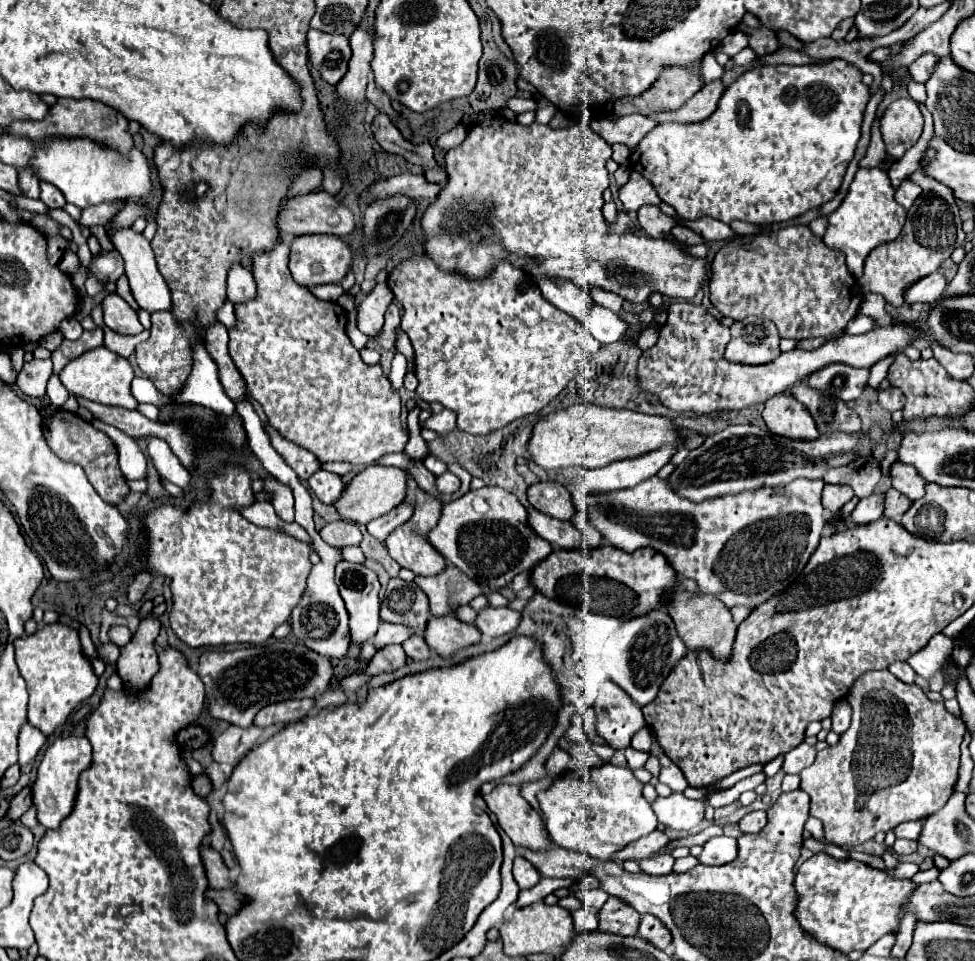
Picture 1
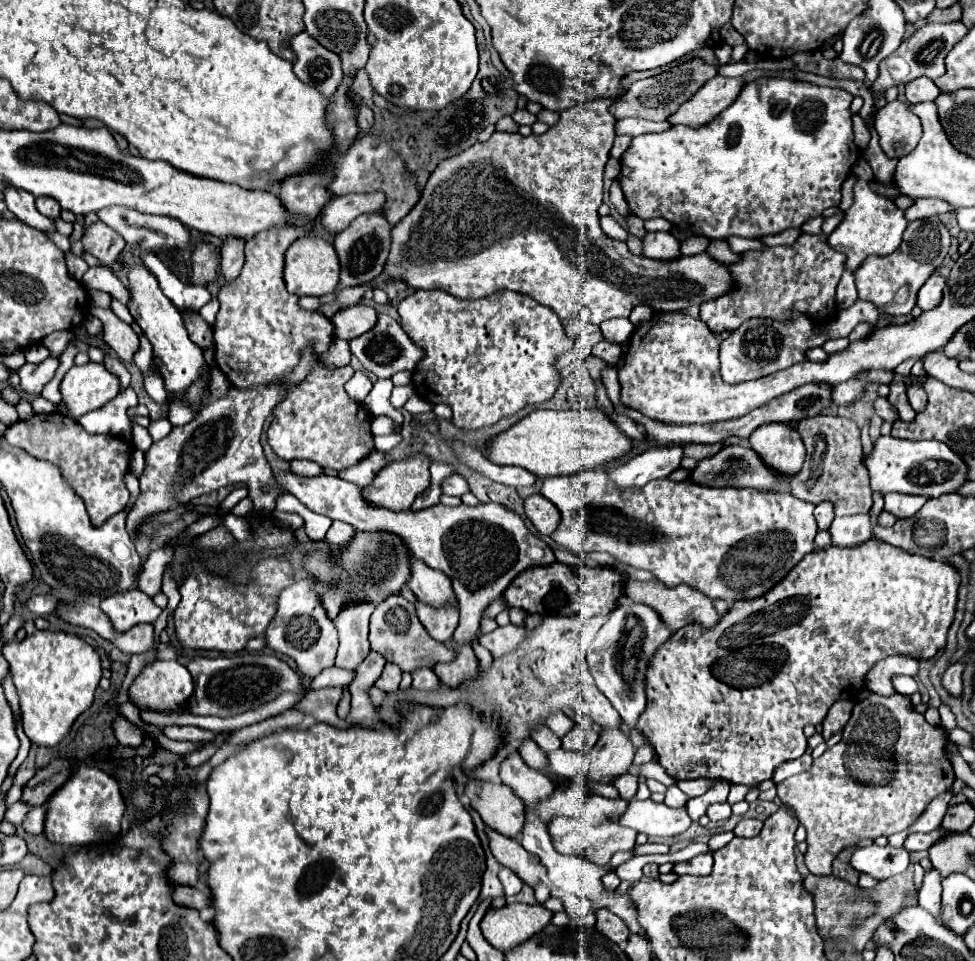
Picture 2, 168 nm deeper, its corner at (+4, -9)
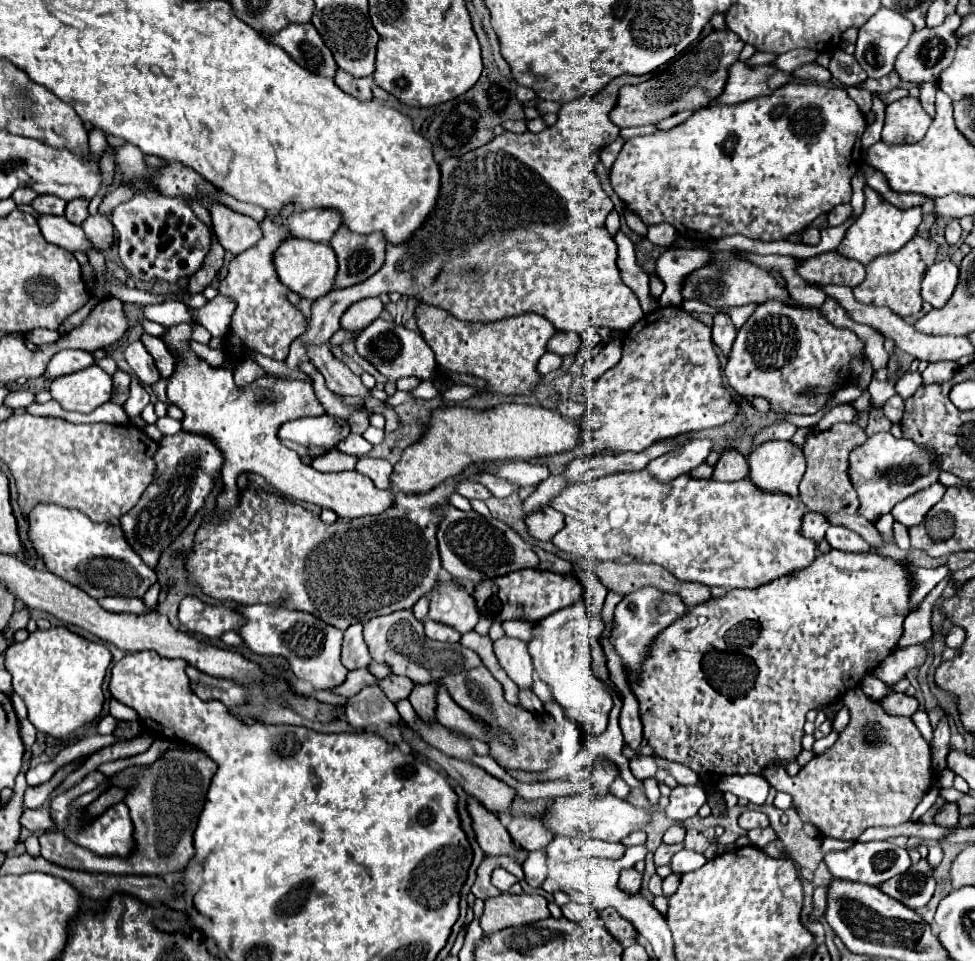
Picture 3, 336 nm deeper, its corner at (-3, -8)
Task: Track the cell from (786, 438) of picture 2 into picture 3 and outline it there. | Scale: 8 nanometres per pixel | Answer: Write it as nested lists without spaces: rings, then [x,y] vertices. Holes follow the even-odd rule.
[[[769,440],[749,454],[749,478],[763,490],[779,490],[797,496],[797,486],[805,472],[801,446],[785,440]]]

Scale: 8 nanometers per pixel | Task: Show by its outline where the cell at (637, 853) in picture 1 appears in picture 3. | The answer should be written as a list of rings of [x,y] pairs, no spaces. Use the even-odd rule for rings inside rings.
[[[673,826],[665,832],[663,836],[663,844],[679,844],[683,842],[683,836],[685,836],[685,828],[679,828],[679,826]]]

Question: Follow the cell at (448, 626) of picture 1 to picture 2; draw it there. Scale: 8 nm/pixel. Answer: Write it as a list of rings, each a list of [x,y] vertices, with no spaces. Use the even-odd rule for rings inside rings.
[[[470,647],[456,649],[456,651],[458,651],[456,661],[440,663],[434,667],[434,673],[438,675],[438,679],[448,687],[458,687],[460,683],[468,679],[476,679],[480,675],[480,667],[474,651]]]

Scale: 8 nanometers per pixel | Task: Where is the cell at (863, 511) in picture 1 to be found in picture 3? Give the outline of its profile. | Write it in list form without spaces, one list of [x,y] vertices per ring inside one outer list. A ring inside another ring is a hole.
[[[831,526],[825,538],[835,550],[843,550],[843,552],[869,552],[871,550],[871,546],[857,532],[851,532],[849,528]]]

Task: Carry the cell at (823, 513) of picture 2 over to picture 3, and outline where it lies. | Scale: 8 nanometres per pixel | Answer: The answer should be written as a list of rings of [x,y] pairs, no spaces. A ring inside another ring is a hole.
[[[807,510],[803,516],[803,528],[801,530],[803,530],[803,536],[821,542],[825,538],[825,532],[829,526],[831,526],[831,522],[827,522],[823,514]]]

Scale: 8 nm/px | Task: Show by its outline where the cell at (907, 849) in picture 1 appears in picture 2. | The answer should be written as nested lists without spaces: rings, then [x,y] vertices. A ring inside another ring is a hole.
[[[874,843],[868,847],[858,847],[848,861],[848,865],[854,871],[868,873],[878,881],[906,871],[908,863],[910,863],[910,857],[904,847],[900,849],[894,849],[890,845],[878,847]]]

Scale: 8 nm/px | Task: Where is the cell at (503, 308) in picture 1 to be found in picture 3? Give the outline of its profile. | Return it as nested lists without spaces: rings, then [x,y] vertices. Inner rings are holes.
[[[423,302],[415,310],[415,320],[425,342],[435,352],[437,370],[443,372],[437,376],[451,380],[449,376],[453,374],[467,374],[485,380],[485,386],[477,388],[477,394],[533,394],[543,378],[537,372],[537,362],[547,352],[549,338],[557,332],[547,318],[533,312],[483,324],[463,322],[455,316],[449,316],[447,310]]]

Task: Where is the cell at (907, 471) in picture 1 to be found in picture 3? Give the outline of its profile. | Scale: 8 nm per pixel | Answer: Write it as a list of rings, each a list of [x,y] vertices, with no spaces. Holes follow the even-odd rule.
[[[933,484],[931,490],[917,492],[917,494],[909,496],[907,500],[901,500],[899,504],[895,504],[891,514],[897,522],[905,524],[907,528],[917,526],[923,520],[923,516],[931,510],[931,506],[935,506],[937,500],[943,498],[943,492],[945,492],[945,486]]]

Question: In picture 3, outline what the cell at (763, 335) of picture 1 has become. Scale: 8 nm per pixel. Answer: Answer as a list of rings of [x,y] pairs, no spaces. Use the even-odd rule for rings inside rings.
[[[773,300],[761,304],[737,332],[725,376],[745,400],[763,396],[775,412],[815,414],[839,384],[849,382],[850,362],[855,356],[864,356],[864,352],[863,343],[854,332],[831,326],[817,308],[799,308]],[[807,388],[815,388],[817,396],[799,398],[799,392]]]

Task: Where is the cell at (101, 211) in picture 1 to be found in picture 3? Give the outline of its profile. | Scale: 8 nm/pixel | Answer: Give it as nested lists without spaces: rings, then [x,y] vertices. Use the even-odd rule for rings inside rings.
[[[135,194],[113,210],[111,222],[119,240],[119,258],[127,272],[139,280],[163,278],[175,282],[177,278],[191,276],[199,270],[209,252],[209,228],[183,200]]]

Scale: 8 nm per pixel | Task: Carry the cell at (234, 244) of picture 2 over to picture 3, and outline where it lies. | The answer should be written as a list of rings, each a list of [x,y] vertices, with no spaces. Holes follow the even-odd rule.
[[[211,204],[209,212],[219,244],[233,256],[239,256],[257,240],[261,240],[261,226],[253,218],[239,214],[223,204]]]

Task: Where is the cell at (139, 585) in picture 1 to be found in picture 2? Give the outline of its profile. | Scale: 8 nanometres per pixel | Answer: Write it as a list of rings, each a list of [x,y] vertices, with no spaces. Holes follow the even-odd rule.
[[[130,589],[126,593],[118,593],[108,599],[102,599],[100,609],[112,619],[116,631],[128,631],[136,623],[146,623],[144,617],[152,617],[148,623],[156,621],[158,607],[154,603],[150,603],[150,597],[140,599],[140,595],[142,593]],[[140,601],[142,601],[142,605],[140,605]]]

